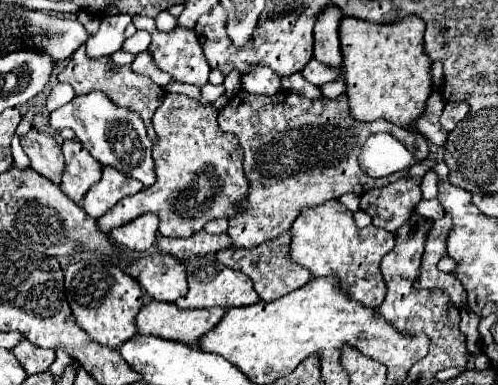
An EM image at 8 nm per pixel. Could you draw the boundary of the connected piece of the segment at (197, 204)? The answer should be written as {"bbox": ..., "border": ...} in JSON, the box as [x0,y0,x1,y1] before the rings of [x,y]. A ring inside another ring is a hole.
{"bbox":[96,94,246,238],"border":[[[166,94],[162,106],[154,114],[152,122],[154,122],[154,130],[158,134],[156,148],[152,150],[158,180],[154,186],[144,188],[134,196],[122,198],[114,208],[110,208],[104,216],[100,216],[96,220],[96,226],[100,232],[110,234],[114,228],[128,224],[132,218],[138,218],[140,214],[146,214],[146,212],[154,212],[160,218],[162,236],[188,238],[190,234],[202,230],[208,220],[230,218],[238,210],[242,210],[240,204],[246,198],[246,178],[242,174],[242,148],[234,134],[226,134],[226,132],[218,130],[214,106],[200,106],[196,100],[182,96],[182,94]]]}

